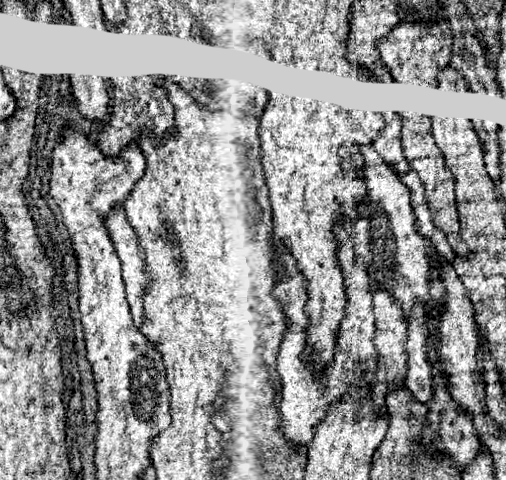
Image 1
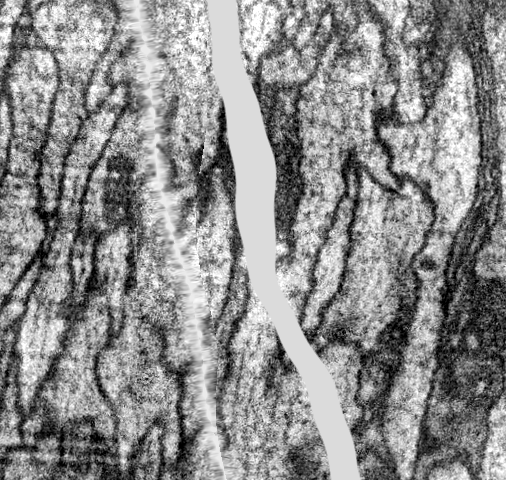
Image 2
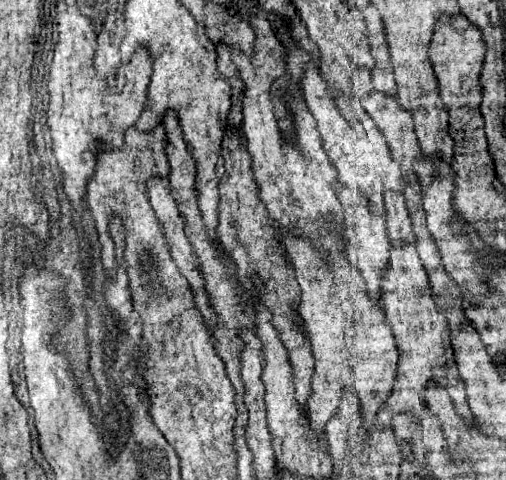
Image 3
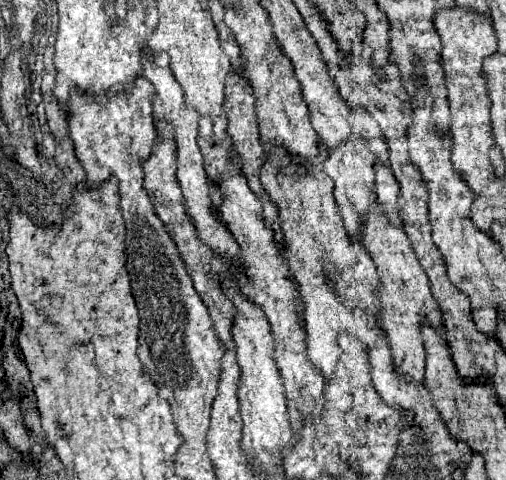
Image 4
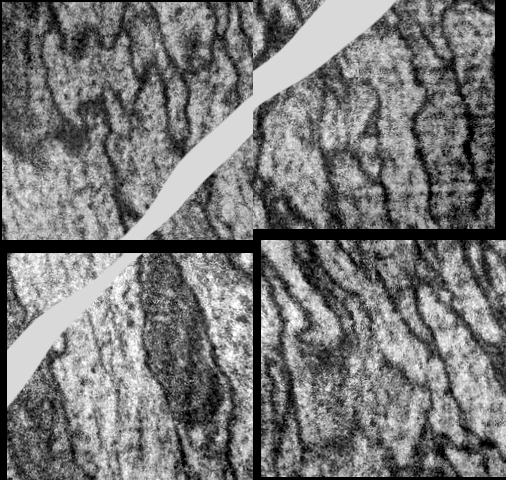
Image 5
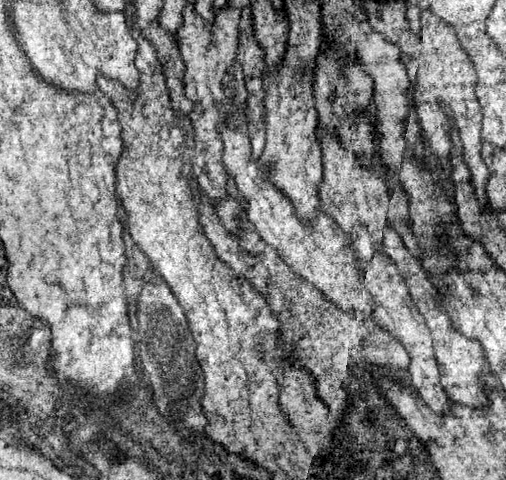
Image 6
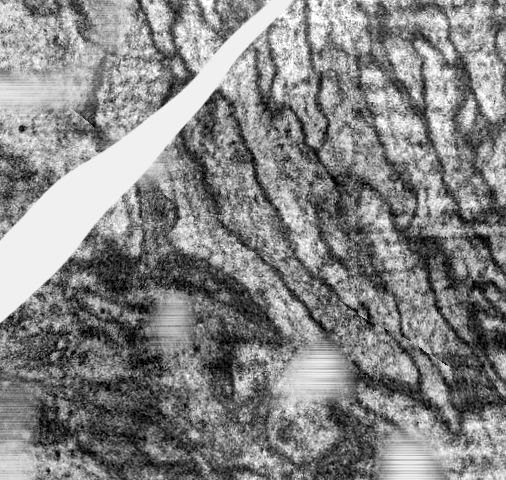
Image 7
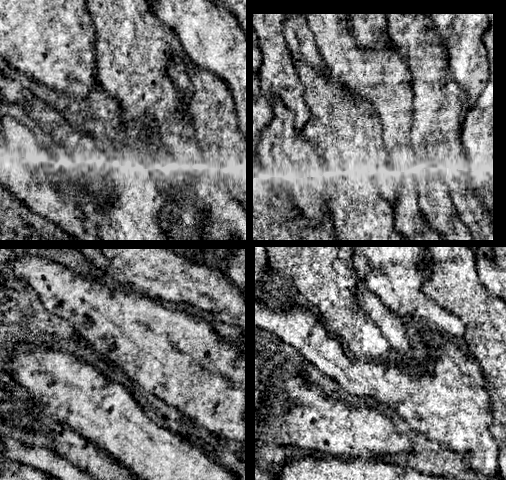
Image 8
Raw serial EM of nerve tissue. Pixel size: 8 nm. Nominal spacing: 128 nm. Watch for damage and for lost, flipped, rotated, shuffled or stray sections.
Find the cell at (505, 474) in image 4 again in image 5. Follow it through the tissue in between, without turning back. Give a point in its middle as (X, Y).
(485, 409)

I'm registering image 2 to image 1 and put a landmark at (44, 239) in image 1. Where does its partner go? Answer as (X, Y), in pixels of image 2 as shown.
(482, 243)

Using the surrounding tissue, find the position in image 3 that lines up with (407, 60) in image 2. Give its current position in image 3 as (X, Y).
(115, 54)

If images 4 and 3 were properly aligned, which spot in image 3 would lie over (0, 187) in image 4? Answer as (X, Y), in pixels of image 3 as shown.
(1, 198)

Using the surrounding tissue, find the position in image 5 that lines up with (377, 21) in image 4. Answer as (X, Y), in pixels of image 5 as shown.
(385, 29)

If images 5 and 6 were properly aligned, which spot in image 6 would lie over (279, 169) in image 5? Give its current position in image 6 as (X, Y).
(281, 190)

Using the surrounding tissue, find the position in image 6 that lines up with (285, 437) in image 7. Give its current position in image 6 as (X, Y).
(259, 433)

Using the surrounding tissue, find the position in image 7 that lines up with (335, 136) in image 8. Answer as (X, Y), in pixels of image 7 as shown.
(352, 120)

